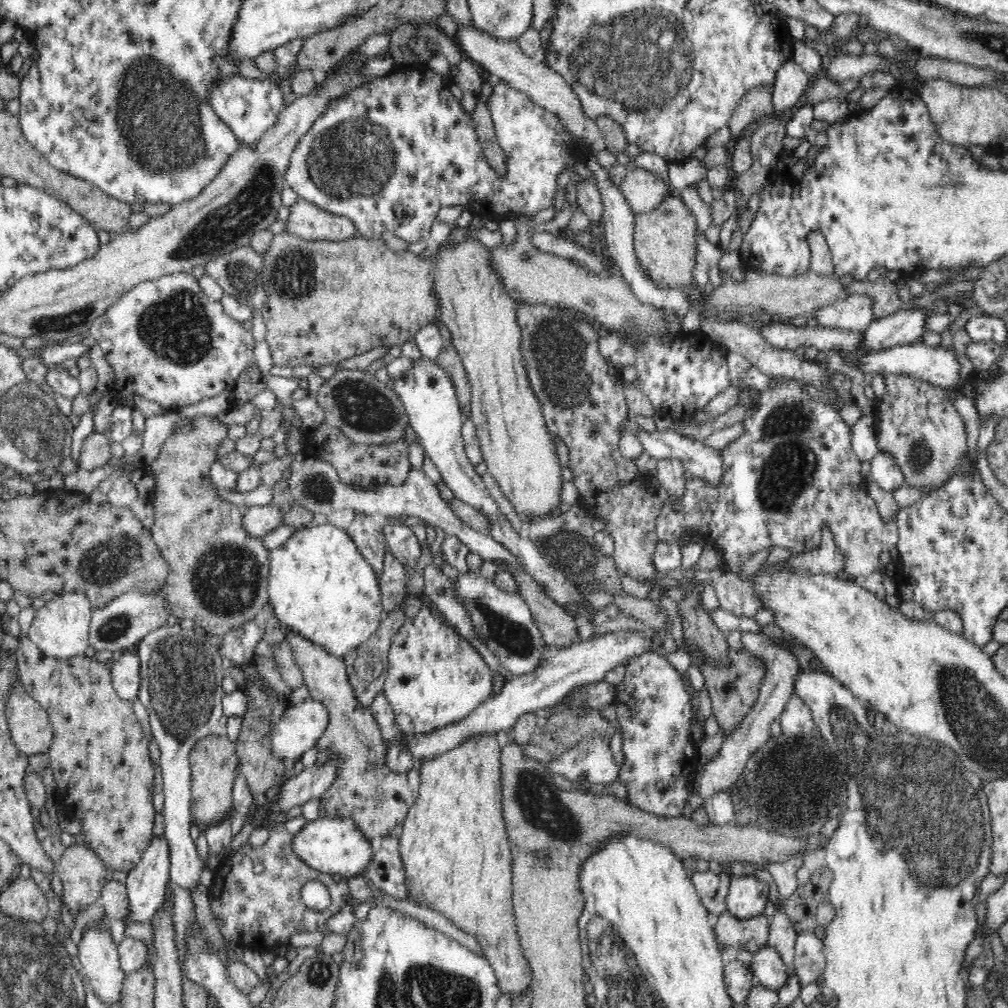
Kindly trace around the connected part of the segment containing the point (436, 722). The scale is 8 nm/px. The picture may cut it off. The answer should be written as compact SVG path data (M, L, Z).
M424 606L418 616L402 624L390 644L382 692L402 732L428 734L460 722L492 696L492 669L476 649L468 650L470 647L454 627L433 615L432 606Z

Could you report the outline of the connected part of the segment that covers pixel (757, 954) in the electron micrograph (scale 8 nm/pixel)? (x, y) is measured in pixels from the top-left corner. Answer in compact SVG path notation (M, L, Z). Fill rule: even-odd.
M766 945L753 952L751 969L753 976L758 978L758 984L776 992L787 982L786 965L772 946Z

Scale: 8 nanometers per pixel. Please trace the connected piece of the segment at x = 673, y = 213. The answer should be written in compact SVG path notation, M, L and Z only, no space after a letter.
M668 196L650 212L634 214L634 251L647 275L666 288L689 289L696 266L695 216L679 197Z

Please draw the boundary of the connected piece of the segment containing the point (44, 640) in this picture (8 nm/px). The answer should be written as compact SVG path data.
M83 592L57 595L50 603L35 612L28 637L46 655L66 659L84 655L89 646L89 624L92 614L90 599Z

